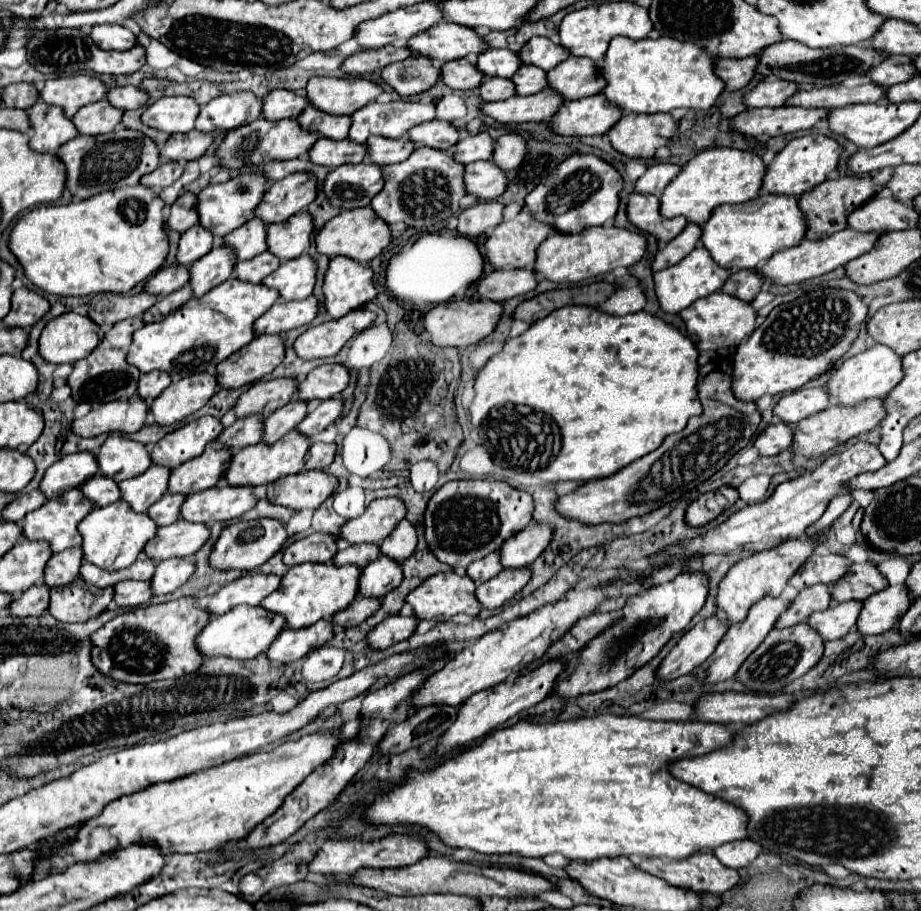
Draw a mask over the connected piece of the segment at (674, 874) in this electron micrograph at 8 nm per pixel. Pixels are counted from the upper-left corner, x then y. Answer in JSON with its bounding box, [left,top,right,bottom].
[641,853,739,895]

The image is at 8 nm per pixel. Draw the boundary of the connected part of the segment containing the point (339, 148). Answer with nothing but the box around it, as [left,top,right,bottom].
[309,139,367,169]

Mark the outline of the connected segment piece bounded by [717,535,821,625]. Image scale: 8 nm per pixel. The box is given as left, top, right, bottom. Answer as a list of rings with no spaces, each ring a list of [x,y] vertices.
[[[805,537],[805,539],[793,539],[787,543],[781,543],[775,549],[763,551],[763,553],[753,553],[741,561],[737,561],[727,575],[721,579],[719,583],[719,591],[717,591],[717,609],[725,615],[729,625],[741,623],[747,619],[747,613],[751,609],[753,603],[757,603],[763,597],[779,597],[781,591],[785,589],[787,581],[791,579],[791,575],[799,569],[799,563],[803,563],[813,549],[817,547],[817,543],[821,543],[821,537]]]

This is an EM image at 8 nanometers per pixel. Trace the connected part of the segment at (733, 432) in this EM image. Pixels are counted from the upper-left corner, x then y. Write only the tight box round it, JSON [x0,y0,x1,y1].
[555,357,761,525]

